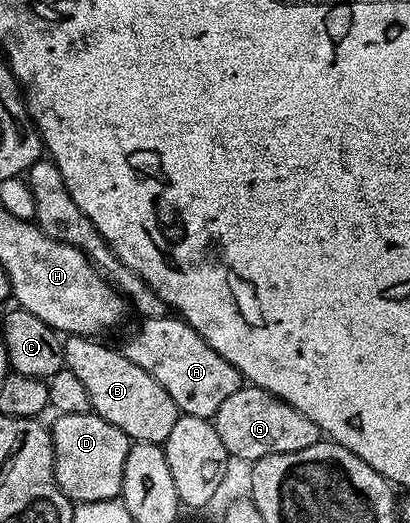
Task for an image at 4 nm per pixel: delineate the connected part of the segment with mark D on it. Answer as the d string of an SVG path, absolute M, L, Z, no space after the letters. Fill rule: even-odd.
M93 411L81 415L60 413L54 419L49 428L55 441L55 481L59 490L72 503L116 500L123 492L125 461L133 444L131 438Z

